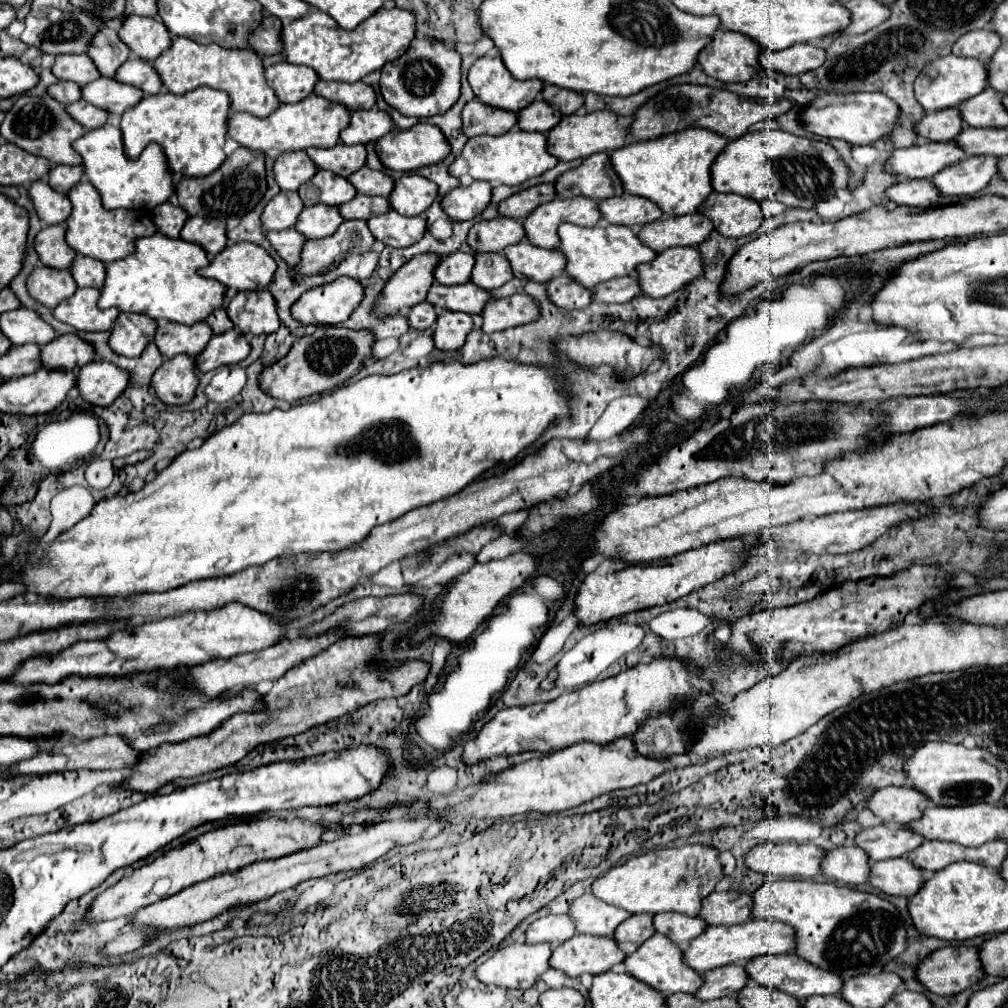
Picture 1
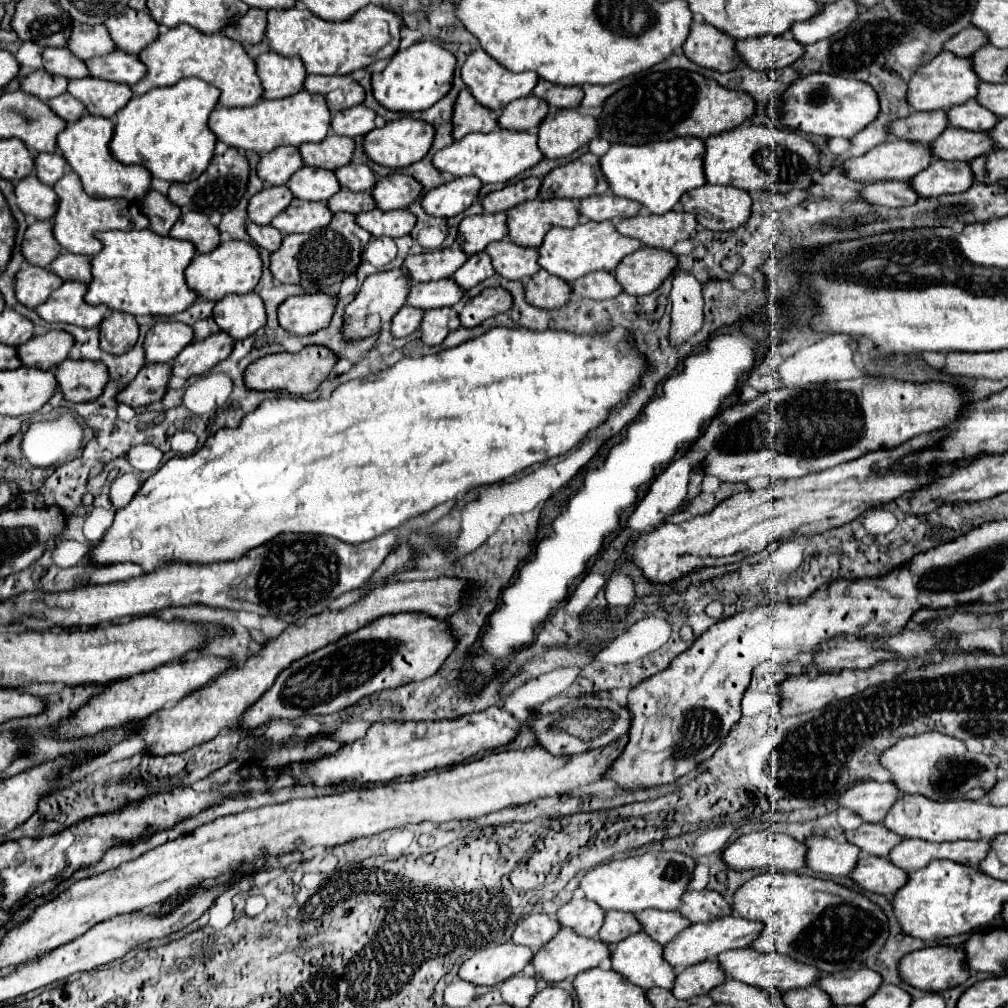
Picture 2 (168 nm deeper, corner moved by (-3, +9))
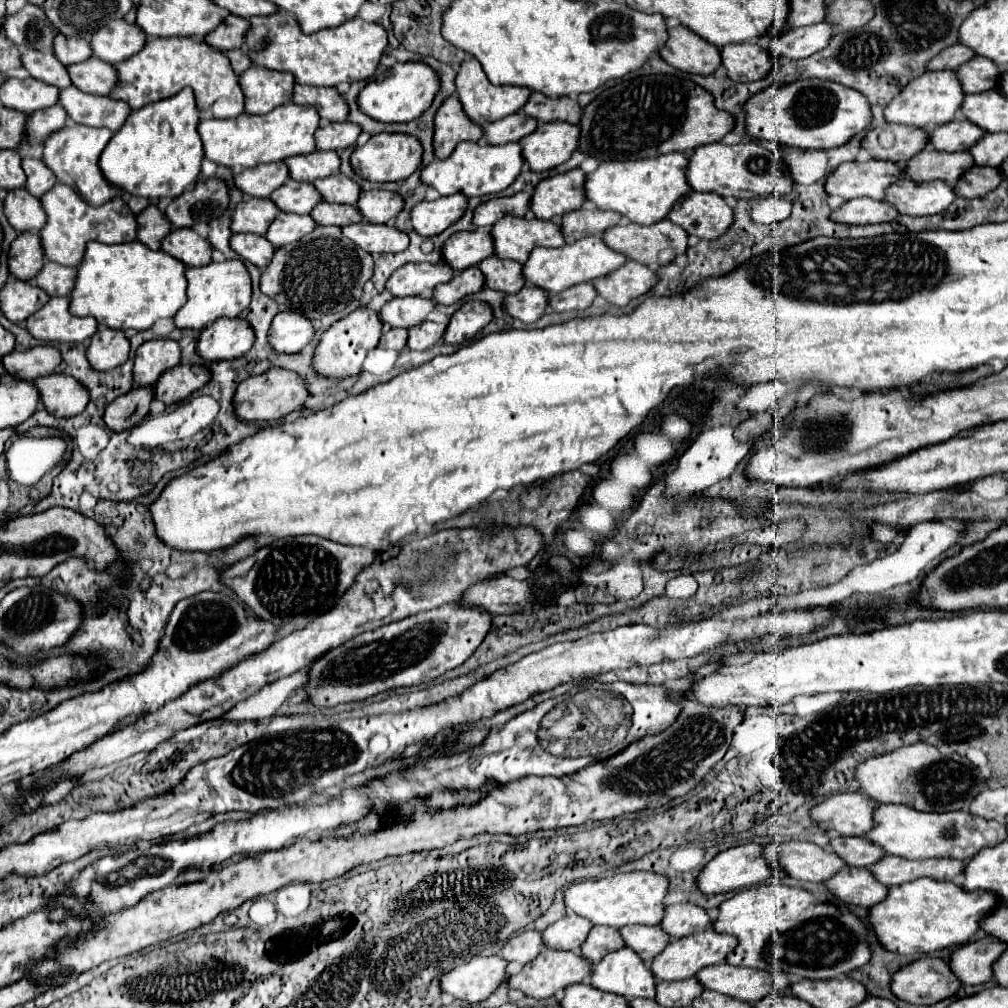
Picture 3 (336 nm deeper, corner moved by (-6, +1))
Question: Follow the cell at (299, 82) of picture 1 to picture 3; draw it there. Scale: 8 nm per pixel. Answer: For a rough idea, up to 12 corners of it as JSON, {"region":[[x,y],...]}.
{"region":[[262,66],[240,74],[248,114],[292,100],[294,76]]}

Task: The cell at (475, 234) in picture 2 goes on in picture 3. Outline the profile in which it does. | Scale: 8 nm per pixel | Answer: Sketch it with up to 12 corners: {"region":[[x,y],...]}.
{"region":[[456,232],[442,258],[458,272],[494,254],[490,232]]}

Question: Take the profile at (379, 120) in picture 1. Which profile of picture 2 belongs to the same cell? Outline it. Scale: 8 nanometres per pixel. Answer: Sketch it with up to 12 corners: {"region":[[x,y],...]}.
{"region":[[363,104],[337,112],[331,130],[347,138],[375,128],[375,112]]}

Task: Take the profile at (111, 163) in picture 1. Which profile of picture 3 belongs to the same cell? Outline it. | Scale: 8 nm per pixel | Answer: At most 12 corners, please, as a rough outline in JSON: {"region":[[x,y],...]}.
{"region":[[68,124],[44,140],[58,182],[102,206],[120,194],[100,170],[112,132]]}

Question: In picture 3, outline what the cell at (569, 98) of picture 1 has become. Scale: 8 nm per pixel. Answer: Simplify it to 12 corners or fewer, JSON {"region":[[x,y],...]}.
{"region":[[532,92],[524,112],[540,122],[578,124],[582,108],[572,98]]}

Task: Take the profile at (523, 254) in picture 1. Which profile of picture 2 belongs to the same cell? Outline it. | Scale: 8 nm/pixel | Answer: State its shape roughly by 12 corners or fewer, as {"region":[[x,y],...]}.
{"region":[[511,240],[491,242],[495,272],[527,280],[539,272],[539,254]]}

